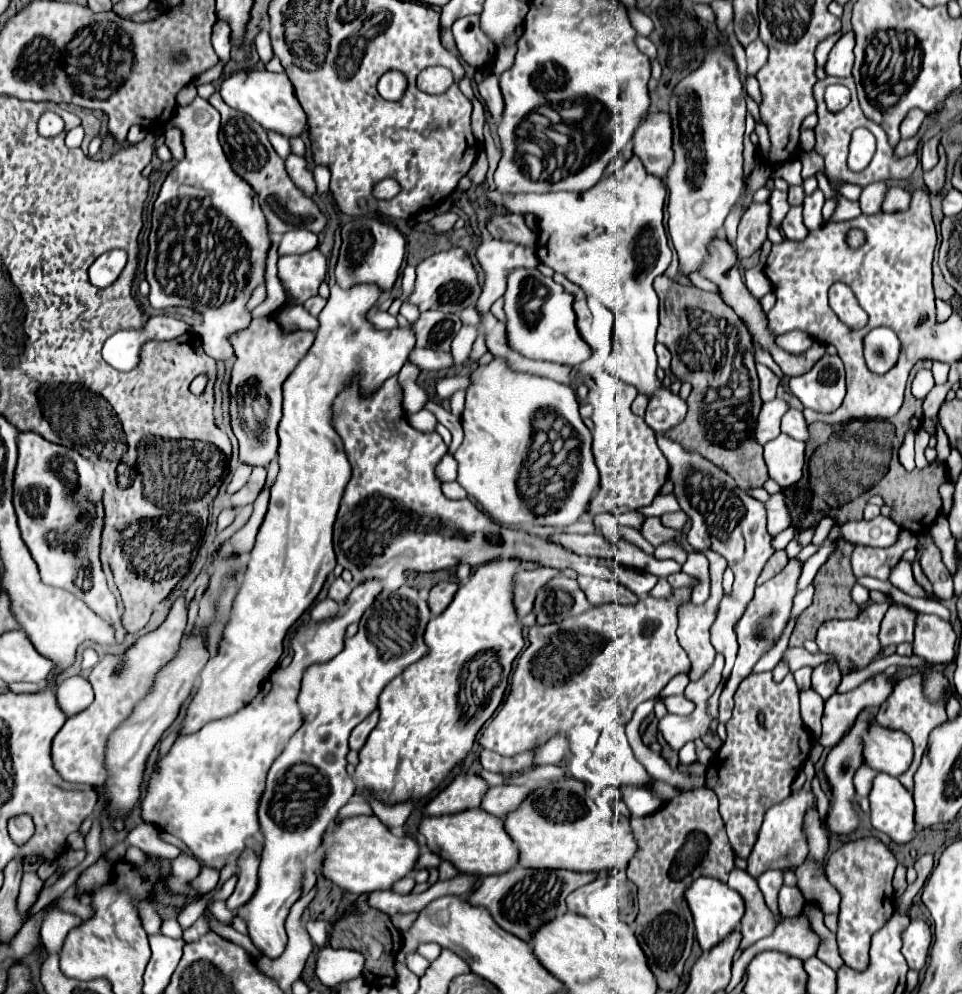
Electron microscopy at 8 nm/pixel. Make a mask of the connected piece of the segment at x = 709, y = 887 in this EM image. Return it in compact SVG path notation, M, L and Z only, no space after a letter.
M698 877L690 885L690 889L686 889L684 899L688 901L688 907L692 911L696 939L702 951L710 951L714 945L718 945L730 931L734 931L740 925L740 919L744 915L744 899L736 891L732 891L726 883L716 881L712 877Z

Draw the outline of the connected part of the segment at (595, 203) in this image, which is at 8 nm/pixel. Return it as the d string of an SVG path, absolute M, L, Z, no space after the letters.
M632 157L624 163L622 169L614 171L608 179L600 179L592 189L584 193L526 193L526 195L500 195L498 191L488 191L488 199L500 201L512 213L532 213L538 219L540 235L536 241L536 255L540 263L552 267L556 273L566 275L572 283L580 285L586 295L594 295L604 303L616 317L614 329L614 351L610 355L608 371L618 377L622 383L634 385L640 393L650 395L650 403L644 415L644 421L656 433L664 433L678 425L686 417L686 401L674 395L670 389L662 389L662 383L656 379L656 327L658 327L658 295L652 287L652 281L664 273L670 265L672 251L668 247L666 231L662 225L666 187L662 179L652 177L640 159Z

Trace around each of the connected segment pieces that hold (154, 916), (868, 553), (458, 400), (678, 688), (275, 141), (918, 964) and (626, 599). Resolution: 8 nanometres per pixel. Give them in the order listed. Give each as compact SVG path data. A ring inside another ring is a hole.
M136 901L136 909L140 909L140 915L142 915L142 923L144 923L146 933L148 935L158 933L162 921L160 921L158 913L152 909L152 905L148 905L148 901Z
M902 531L898 537L898 543L888 549L874 549L858 545L852 553L852 571L856 577L876 577L876 579L888 579L890 569L900 561L902 553L910 547L916 547L916 535Z
M459 390L453 394L450 398L450 408L451 412L457 416L461 417L461 414L464 410L465 403L465 391Z
M676 675L662 691L660 691L660 697L670 697L670 695L678 695L678 693L684 693L686 685L690 683L690 679L686 675Z
M268 131L268 139L270 139L270 143L272 143L274 151L276 151L282 159L286 159L286 157L288 157L288 153L290 153L288 139L286 139L284 135L280 135L280 133L272 133L272 131Z
M912 919L902 933L902 943L904 943L902 953L908 961L908 967L914 971L920 971L926 965L928 949L932 943L930 925L922 919Z
M580 575L578 583L592 605L604 605L604 603L612 603L612 601L616 601L616 603L634 603L636 601L636 595L632 591L628 591L626 587L622 587L614 581Z

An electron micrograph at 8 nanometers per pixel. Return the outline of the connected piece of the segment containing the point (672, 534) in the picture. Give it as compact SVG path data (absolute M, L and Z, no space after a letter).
M658 517L646 519L640 533L642 533L642 537L644 537L646 541L650 541L654 547L658 547L660 543L664 543L666 539L680 539L680 531L674 531L674 529L664 527Z

